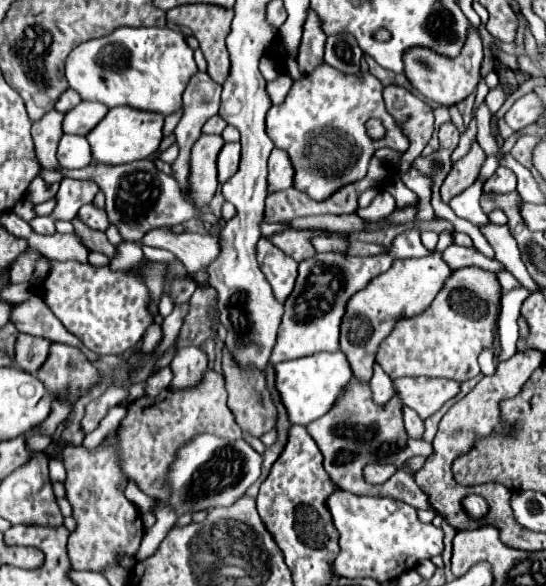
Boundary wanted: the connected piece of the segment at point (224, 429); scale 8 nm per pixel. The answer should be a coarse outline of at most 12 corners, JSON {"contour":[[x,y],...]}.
{"contour":[[225,379],[135,399],[115,439],[119,467],[165,499],[175,451],[199,433],[239,439]]}

